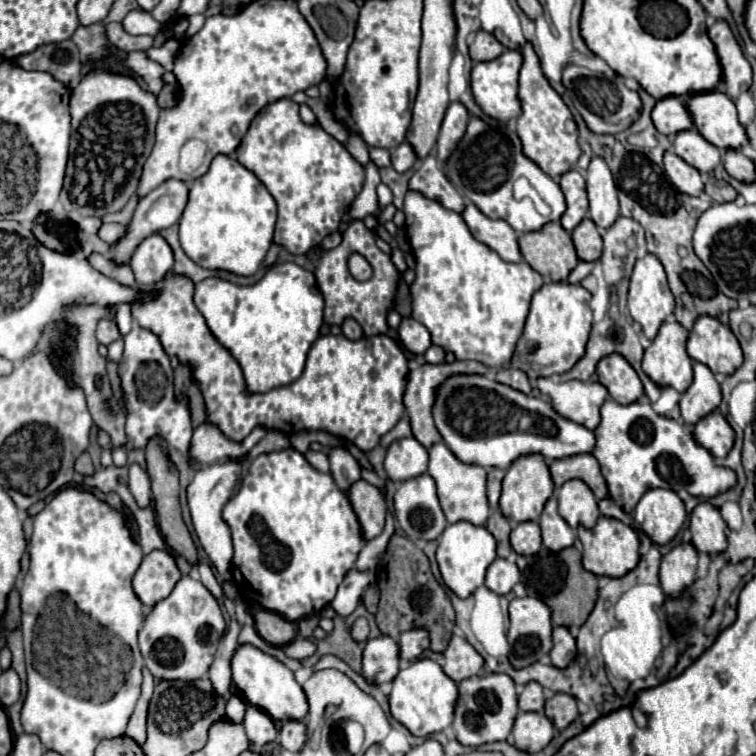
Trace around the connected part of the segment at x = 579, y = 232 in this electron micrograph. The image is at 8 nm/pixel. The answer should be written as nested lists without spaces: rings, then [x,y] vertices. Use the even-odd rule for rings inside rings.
[[[584,219],[572,231],[572,241],[574,241],[580,261],[592,263],[592,261],[598,261],[598,257],[602,255],[602,237],[600,237],[600,231],[592,219]]]

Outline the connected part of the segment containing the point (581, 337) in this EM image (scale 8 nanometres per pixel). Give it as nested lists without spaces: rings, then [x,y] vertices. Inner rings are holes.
[[[550,283],[536,291],[510,367],[522,369],[532,381],[570,371],[570,367],[574,367],[574,363],[578,363],[578,359],[586,353],[586,343],[592,329],[592,311],[588,305],[590,297],[592,295],[582,285],[568,283]]]

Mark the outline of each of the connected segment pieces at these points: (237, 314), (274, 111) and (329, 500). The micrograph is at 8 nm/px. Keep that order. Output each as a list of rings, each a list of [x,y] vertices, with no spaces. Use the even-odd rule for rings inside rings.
[[[276,263],[266,271],[266,275],[256,285],[248,287],[240,287],[216,277],[204,279],[202,283],[196,285],[194,303],[204,315],[206,325],[210,327],[214,337],[236,357],[244,371],[246,385],[254,393],[264,393],[274,387],[288,385],[302,375],[308,349],[318,339],[324,317],[324,299],[322,293],[318,291],[314,273],[298,267],[296,263]]]
[[[292,99],[270,103],[256,115],[236,149],[236,159],[244,163],[274,197],[278,205],[274,243],[292,255],[304,255],[312,245],[318,245],[334,233],[364,183],[360,163],[320,125],[306,125]]]
[[[294,447],[258,455],[250,463],[240,491],[224,505],[222,519],[232,533],[232,581],[240,597],[256,601],[292,623],[322,611],[334,599],[342,577],[356,563],[362,549],[360,525],[344,491],[330,473],[316,471]]]

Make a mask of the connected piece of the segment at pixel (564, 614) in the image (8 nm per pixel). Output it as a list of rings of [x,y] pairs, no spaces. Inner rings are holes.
[[[542,547],[530,559],[530,567],[526,571],[526,585],[528,585],[528,595],[532,587],[534,595],[542,599],[546,605],[550,605],[552,623],[560,627],[572,627],[572,625],[580,627],[592,613],[598,597],[598,577],[582,567],[582,553],[574,547],[566,547],[558,553]],[[542,567],[544,567],[544,577],[542,577]]]

